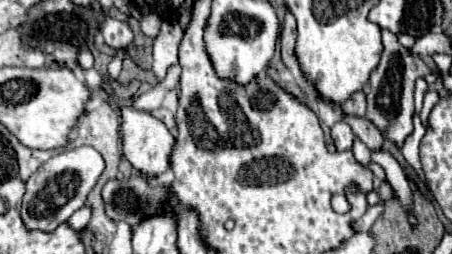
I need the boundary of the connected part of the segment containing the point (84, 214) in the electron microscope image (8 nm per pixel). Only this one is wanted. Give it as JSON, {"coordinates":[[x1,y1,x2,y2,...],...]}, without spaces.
{"coordinates":[[82,207,80,211,76,211,70,219,68,219,68,225,74,229,74,231,82,231,86,227,90,219,90,207]]}

